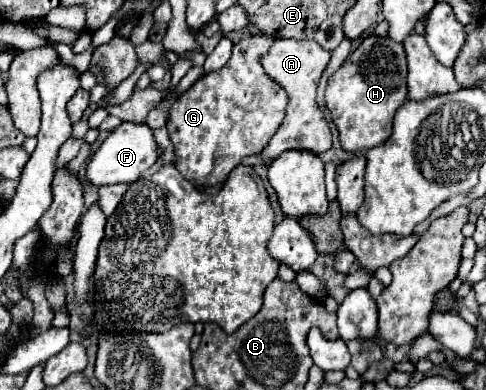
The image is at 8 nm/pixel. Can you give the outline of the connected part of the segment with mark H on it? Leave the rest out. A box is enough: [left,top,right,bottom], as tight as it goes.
[326,35,406,153]

